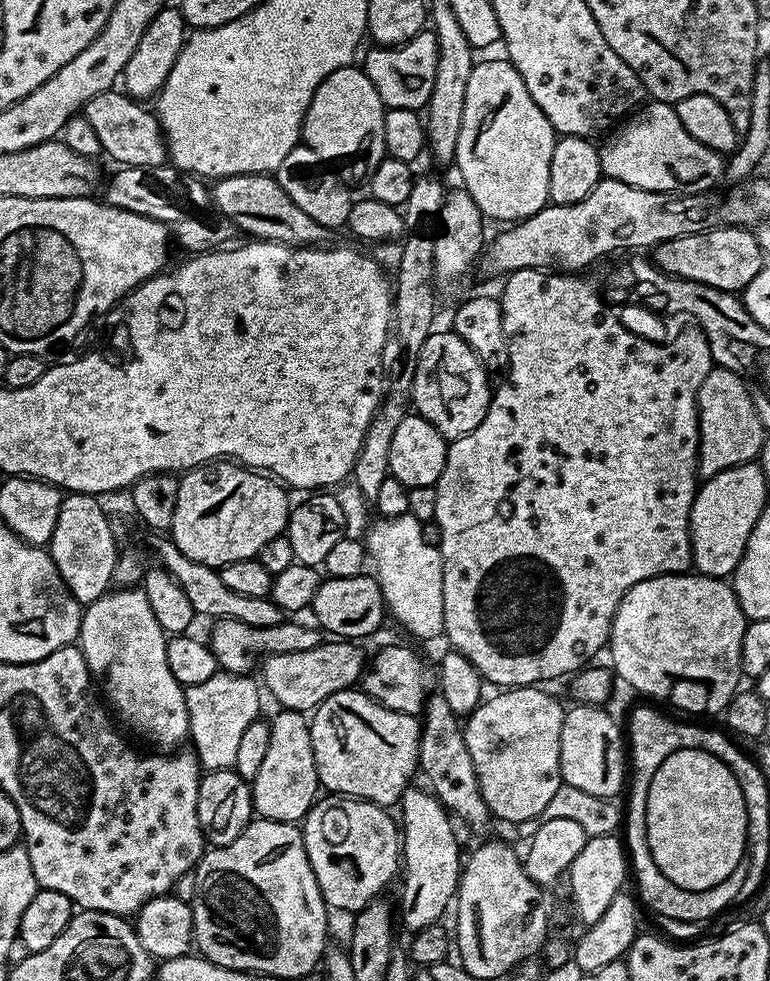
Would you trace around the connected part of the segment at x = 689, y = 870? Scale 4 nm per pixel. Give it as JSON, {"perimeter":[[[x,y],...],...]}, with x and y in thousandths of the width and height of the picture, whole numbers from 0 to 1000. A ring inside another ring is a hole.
{"perimeter":[[[912,764],[870,769],[844,797],[839,813],[839,850],[855,887],[886,907],[922,907],[962,884],[971,864],[970,828],[953,789]]]}

